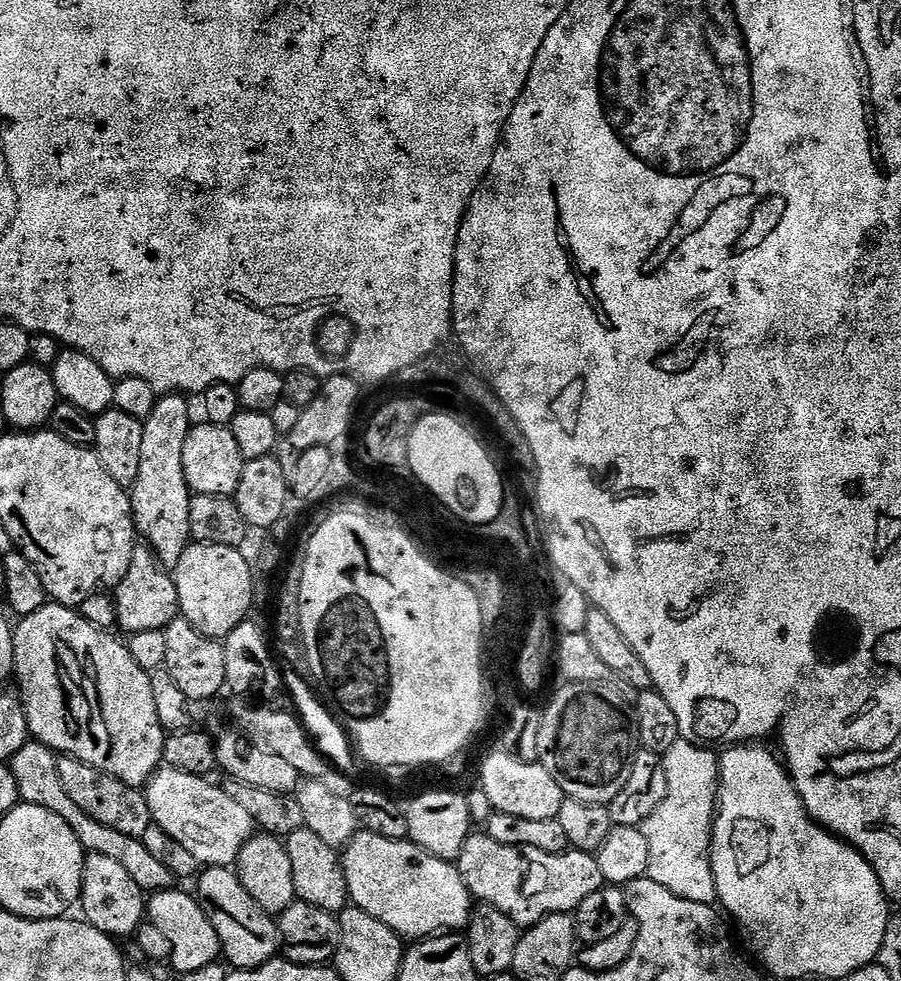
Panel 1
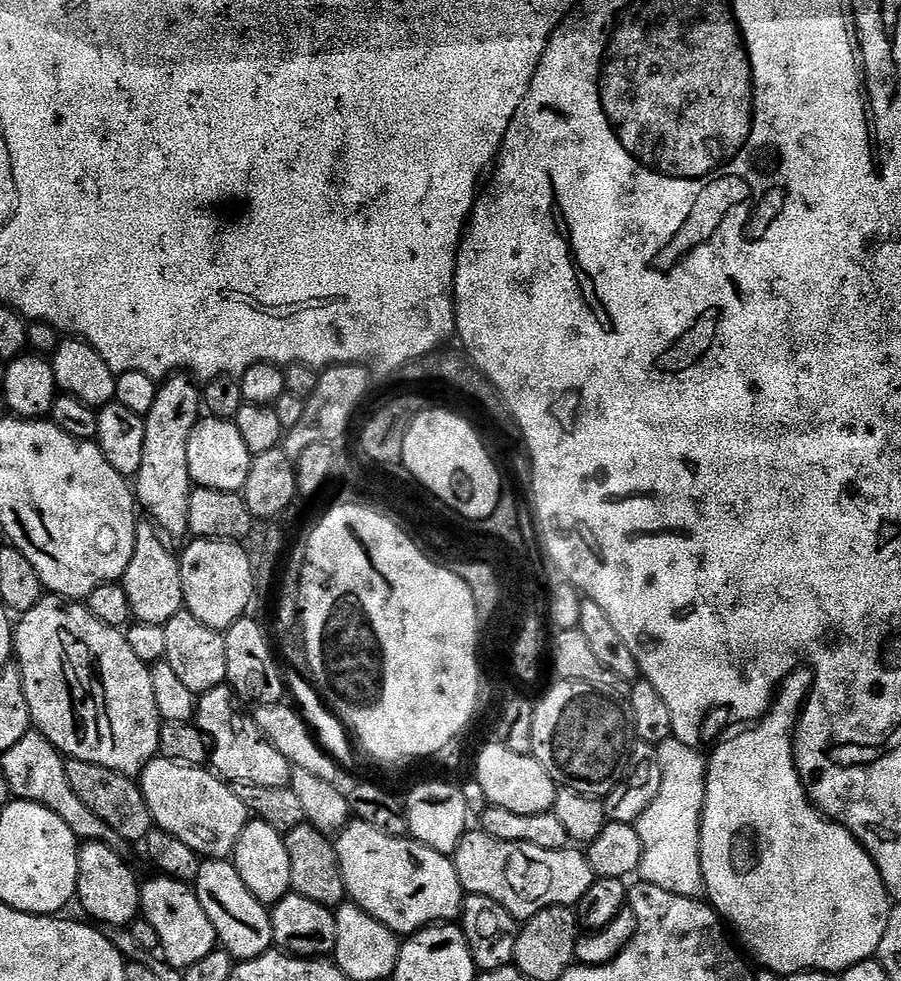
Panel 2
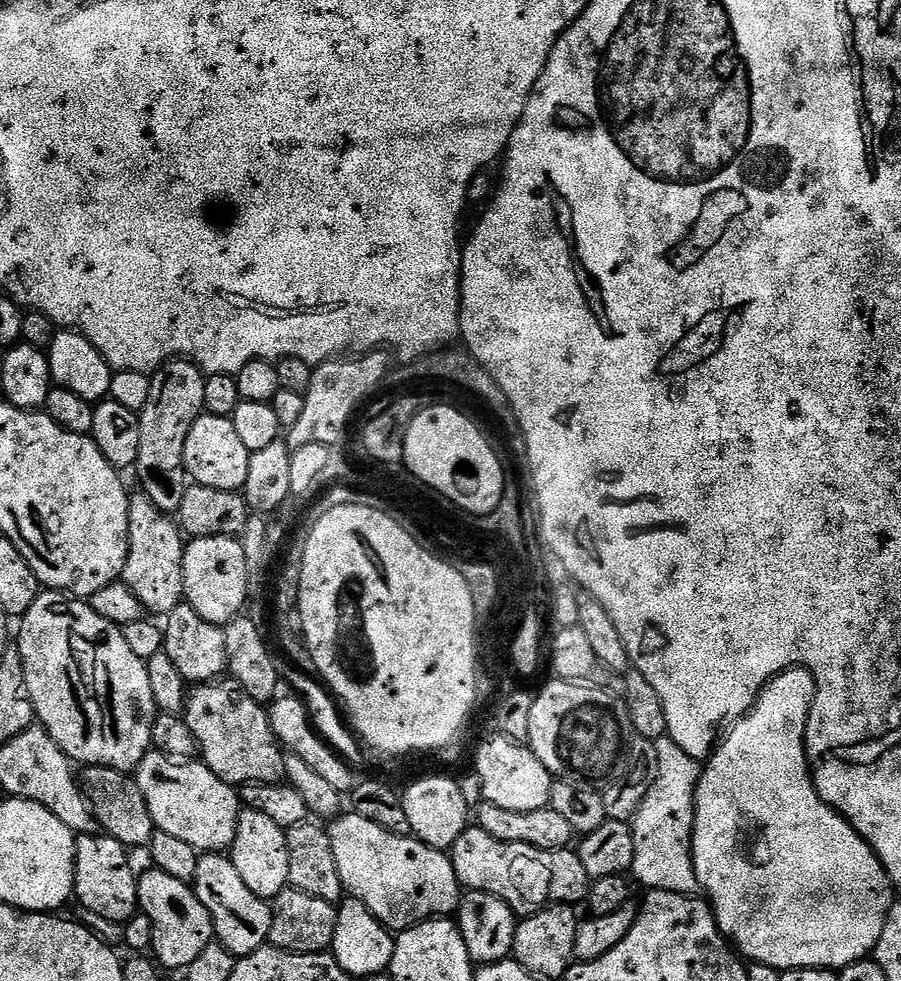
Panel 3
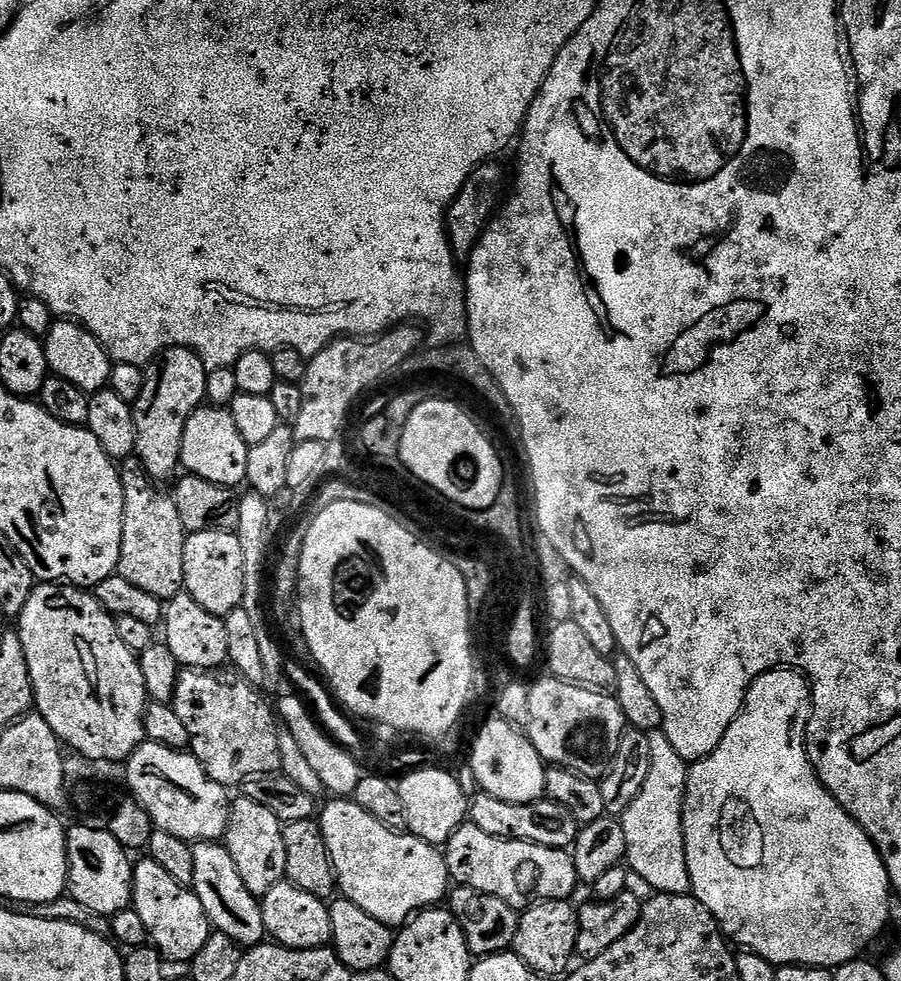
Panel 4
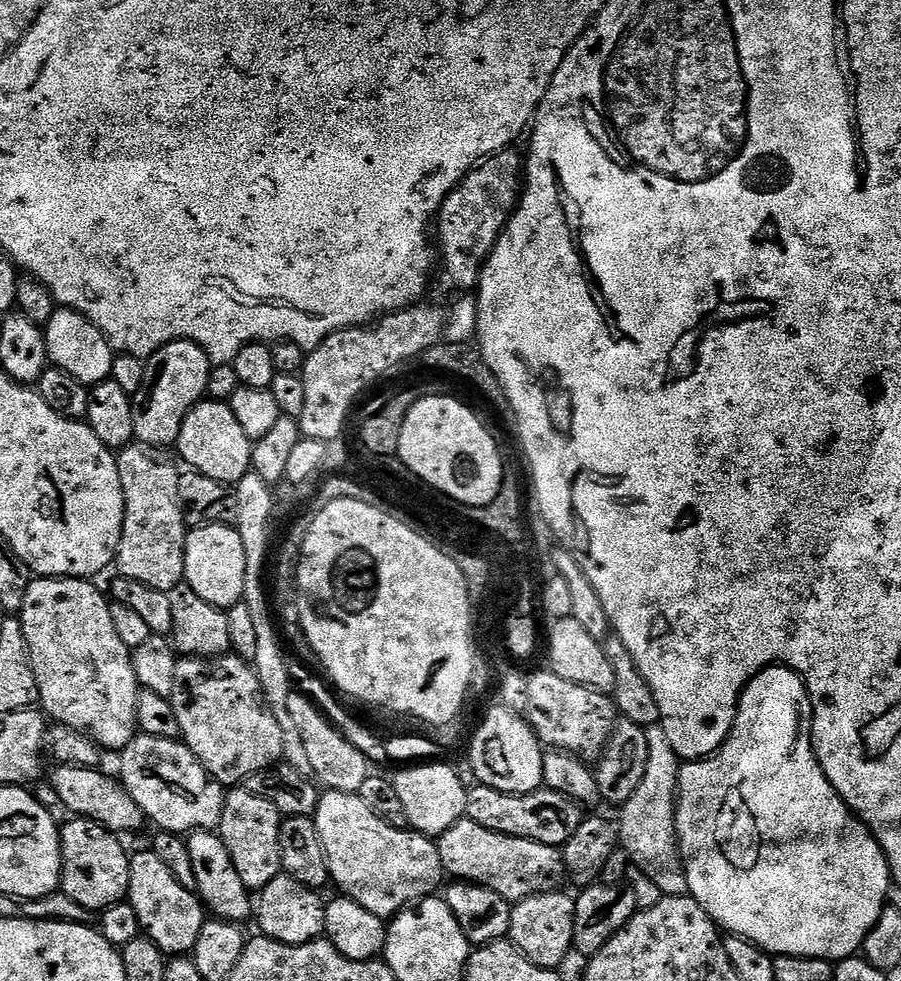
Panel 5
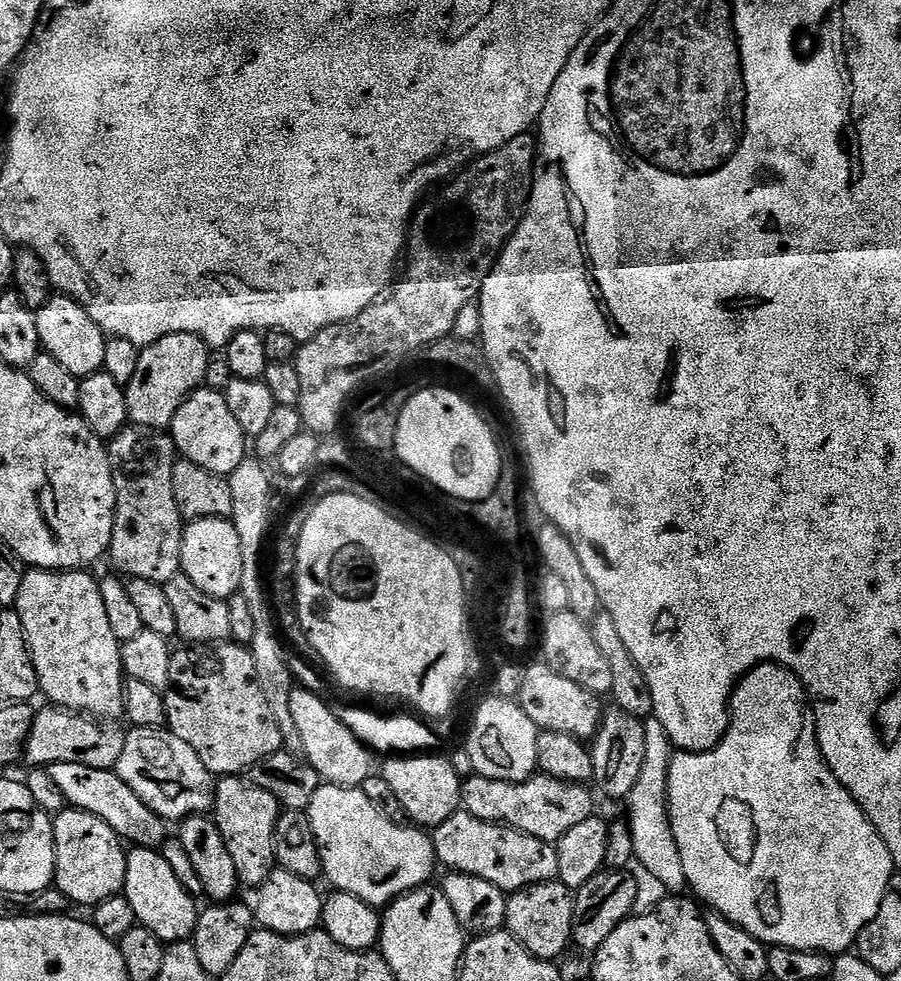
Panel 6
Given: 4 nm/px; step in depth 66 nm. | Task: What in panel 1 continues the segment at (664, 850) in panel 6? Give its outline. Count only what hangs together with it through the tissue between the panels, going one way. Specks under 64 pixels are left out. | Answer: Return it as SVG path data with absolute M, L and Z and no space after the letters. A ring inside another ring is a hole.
M681 738L670 746L670 750L662 757L666 770L666 798L662 798L662 806L650 814L643 822L646 846L649 847L647 879L658 882L658 886L666 886L670 894L678 894L678 898L686 898L690 902L702 902L715 905L716 883L712 877L712 826L716 818L716 789L720 787L720 762L717 753L711 747L691 744Z

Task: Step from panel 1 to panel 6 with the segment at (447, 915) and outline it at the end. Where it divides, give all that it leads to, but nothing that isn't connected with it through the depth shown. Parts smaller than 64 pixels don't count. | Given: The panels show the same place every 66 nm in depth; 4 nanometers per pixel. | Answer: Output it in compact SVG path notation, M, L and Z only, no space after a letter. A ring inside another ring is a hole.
M321 783L307 813L312 820L314 838L318 842L322 858L323 879L328 879L335 891L354 894L354 898L362 898L362 902L366 902L372 908L383 910L398 897L413 892L415 888L425 887L431 881L428 879L435 874L436 868L438 869L431 835L416 826L390 822L376 809L374 802L366 798L363 787L343 788L337 784Z

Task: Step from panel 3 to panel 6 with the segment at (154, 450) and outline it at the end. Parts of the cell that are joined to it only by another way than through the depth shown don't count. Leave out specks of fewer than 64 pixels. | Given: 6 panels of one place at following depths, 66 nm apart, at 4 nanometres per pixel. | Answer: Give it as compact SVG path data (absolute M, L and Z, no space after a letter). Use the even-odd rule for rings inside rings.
M170 334L140 349L138 370L124 390L129 421L137 428L171 429L182 402L204 384L209 359L208 343L194 334Z

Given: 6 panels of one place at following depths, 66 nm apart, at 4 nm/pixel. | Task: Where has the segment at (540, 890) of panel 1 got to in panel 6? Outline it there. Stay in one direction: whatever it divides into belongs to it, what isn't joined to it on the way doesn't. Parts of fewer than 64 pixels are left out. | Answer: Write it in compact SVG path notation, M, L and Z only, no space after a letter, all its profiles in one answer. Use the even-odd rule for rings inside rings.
M463 810L454 813L431 833L436 859L445 869L462 874L474 874L483 878L498 890L514 893L558 877L558 854L555 844L548 844L533 836L527 836L506 828L502 824L491 824Z

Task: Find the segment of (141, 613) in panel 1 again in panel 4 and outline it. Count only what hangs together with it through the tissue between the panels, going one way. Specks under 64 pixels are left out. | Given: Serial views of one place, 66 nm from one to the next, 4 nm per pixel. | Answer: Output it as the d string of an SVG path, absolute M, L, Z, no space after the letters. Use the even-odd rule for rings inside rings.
M129 458L120 468L120 481L124 491L124 521L122 522L122 554L118 575L126 578L133 586L139 586L149 594L154 594L161 602L175 598L184 588L184 542L186 533L182 518L178 518L178 506L171 495L163 492L161 485L148 476L148 471L140 465L139 459Z

